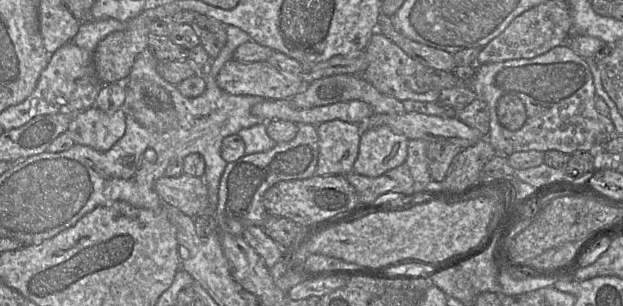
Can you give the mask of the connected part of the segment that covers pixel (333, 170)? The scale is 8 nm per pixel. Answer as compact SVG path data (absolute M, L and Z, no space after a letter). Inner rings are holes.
M331 120L316 126L319 156L316 176L347 175L359 151L361 125Z

